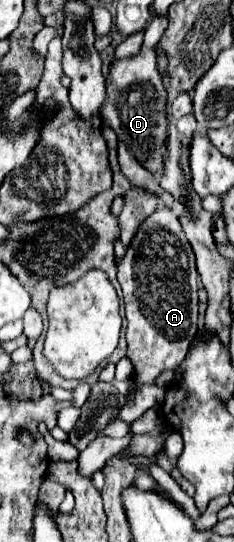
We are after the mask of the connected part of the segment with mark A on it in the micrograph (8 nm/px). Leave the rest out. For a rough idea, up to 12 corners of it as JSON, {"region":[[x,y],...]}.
{"region":[[171,208],[117,264],[127,358],[141,384],[199,332],[195,254]]}

